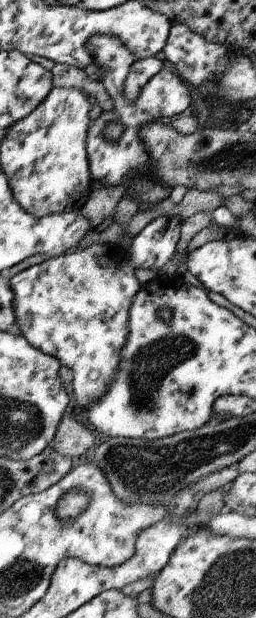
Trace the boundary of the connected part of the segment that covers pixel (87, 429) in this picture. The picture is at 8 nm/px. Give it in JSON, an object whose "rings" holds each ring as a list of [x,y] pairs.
{"rings":[[[69,415],[60,421],[57,429],[54,448],[67,457],[79,457],[83,455],[95,443],[95,433],[93,428],[86,422],[76,421]]]}

